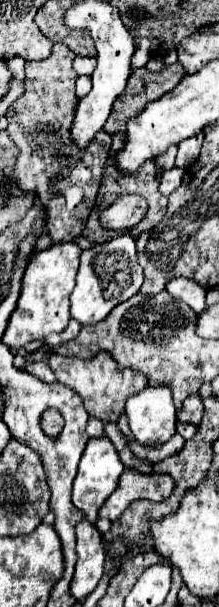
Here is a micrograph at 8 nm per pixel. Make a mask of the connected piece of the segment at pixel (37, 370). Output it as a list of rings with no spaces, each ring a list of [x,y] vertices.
[[[41,360],[41,362],[25,362],[21,368],[23,368],[23,370],[27,370],[29,374],[33,374],[35,378],[39,378],[39,380],[47,382],[47,384],[57,382],[57,378],[55,378],[53,370],[49,368],[49,364],[47,364],[45,360]]]

